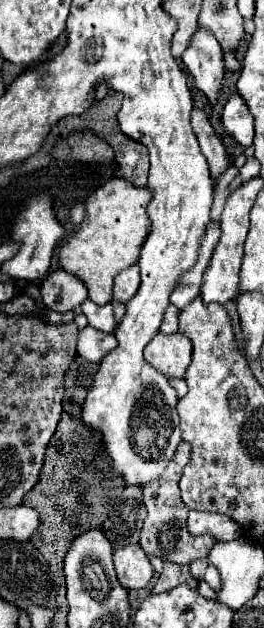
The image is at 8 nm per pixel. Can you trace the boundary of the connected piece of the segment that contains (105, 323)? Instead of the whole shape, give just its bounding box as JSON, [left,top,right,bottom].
[81,301,115,333]

